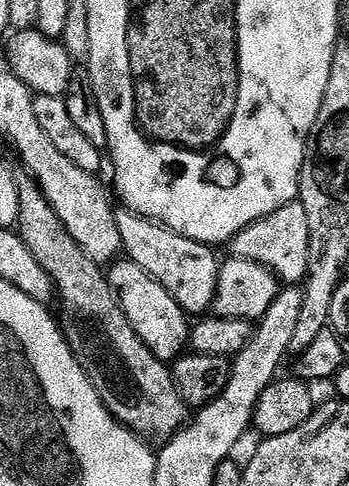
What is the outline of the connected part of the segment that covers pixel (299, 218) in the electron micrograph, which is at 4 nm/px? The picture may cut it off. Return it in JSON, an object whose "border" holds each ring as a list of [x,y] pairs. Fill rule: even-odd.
{"border":[[[290,201],[285,207],[273,211],[267,217],[254,221],[245,227],[229,243],[232,254],[253,263],[261,263],[271,270],[280,282],[295,287],[307,280],[309,267],[309,215],[298,201]]]}

